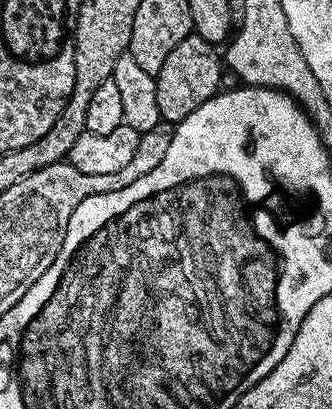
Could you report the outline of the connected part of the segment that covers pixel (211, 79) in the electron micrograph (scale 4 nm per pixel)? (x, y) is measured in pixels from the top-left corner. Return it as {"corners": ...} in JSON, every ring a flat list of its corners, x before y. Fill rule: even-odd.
{"corners":[[191,35,180,39,176,47,172,47,172,52,168,54,168,59,164,59,164,67,156,74,156,104,160,107,162,121,166,123,177,123,182,121,196,107,208,103,214,94,219,92,224,74,224,61,211,42,205,41,203,37]]}

